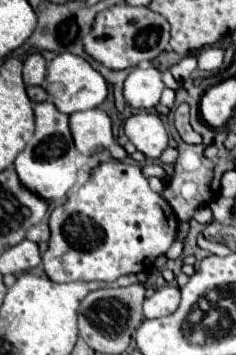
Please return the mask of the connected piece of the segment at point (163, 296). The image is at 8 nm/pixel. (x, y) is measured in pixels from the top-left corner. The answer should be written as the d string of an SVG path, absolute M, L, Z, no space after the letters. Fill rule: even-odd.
M163 286L155 290L151 298L145 300L143 312L147 318L161 318L173 314L179 306L179 288L177 286Z

